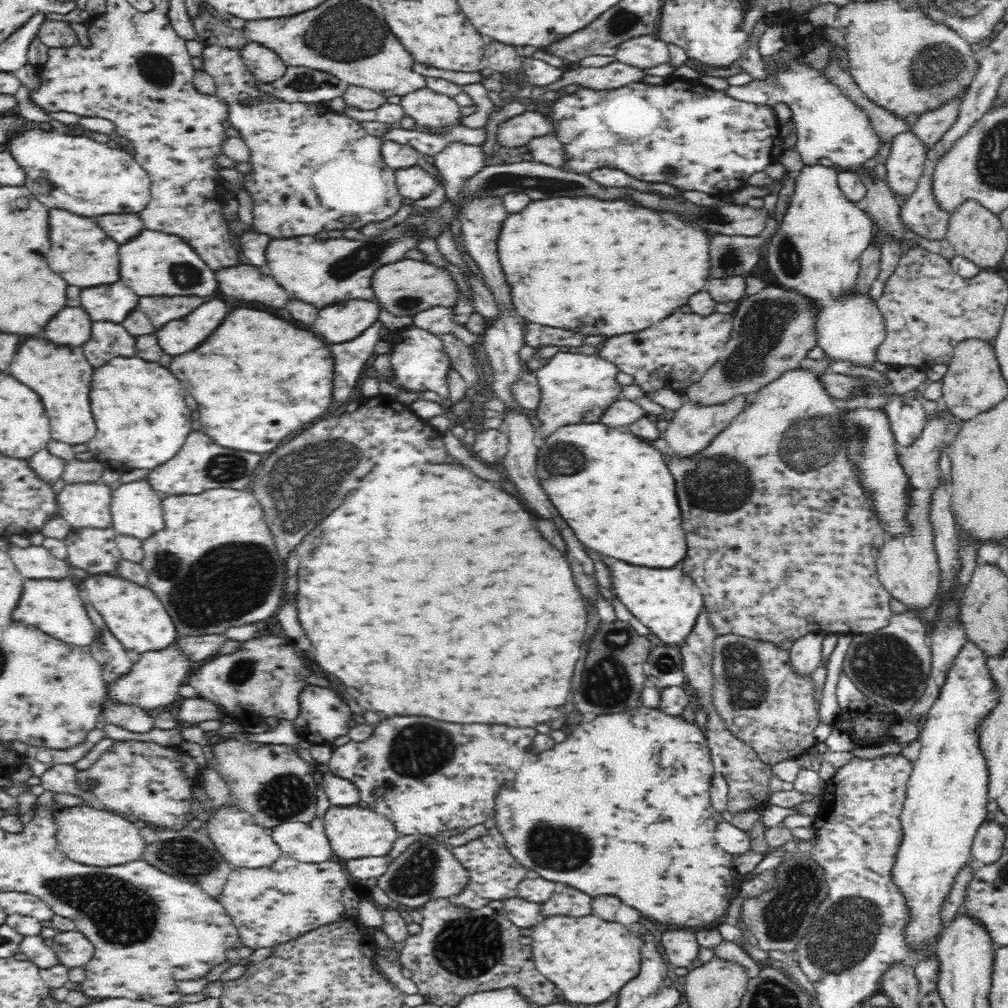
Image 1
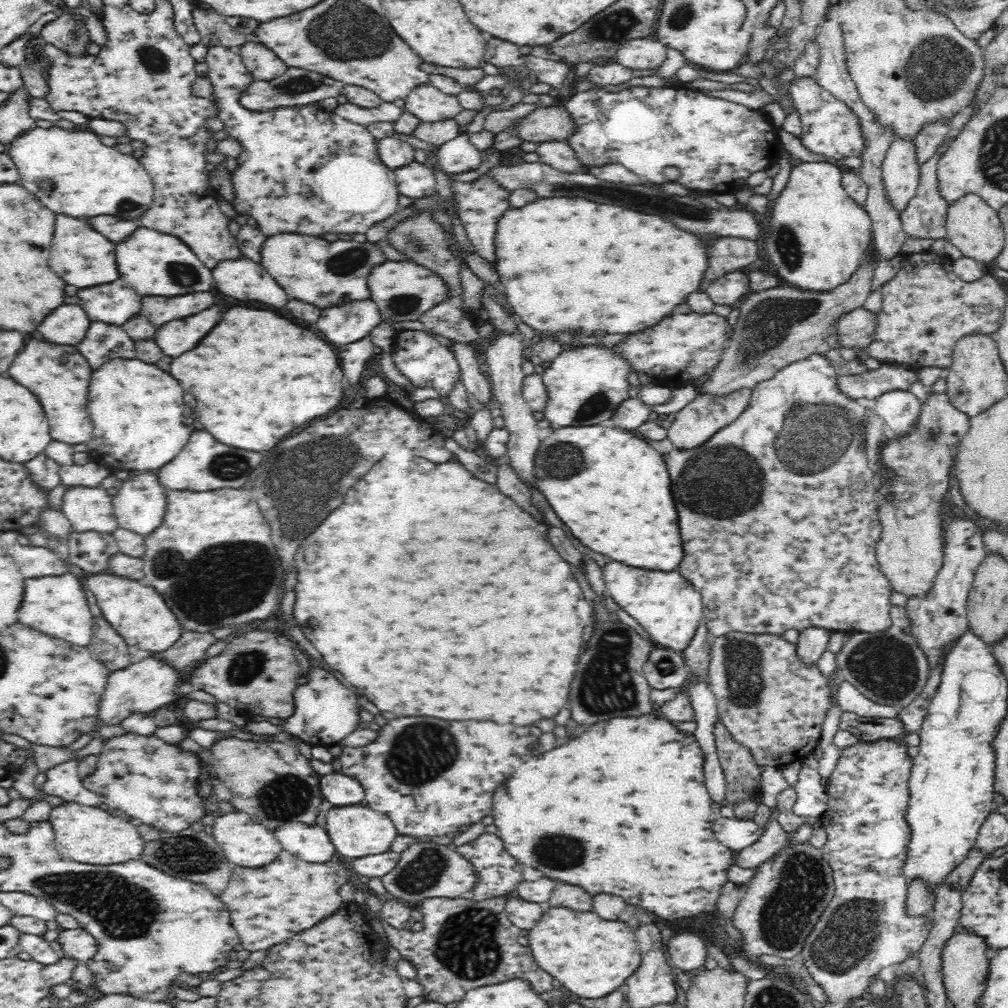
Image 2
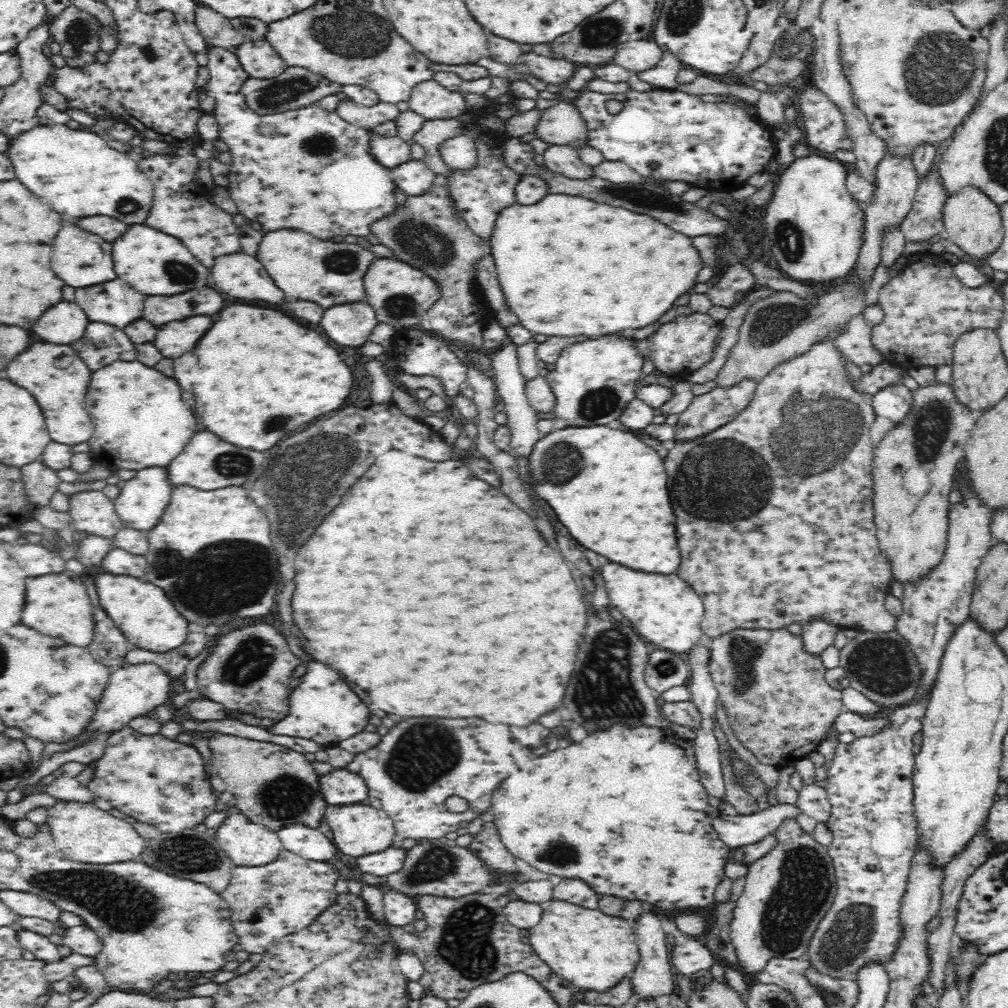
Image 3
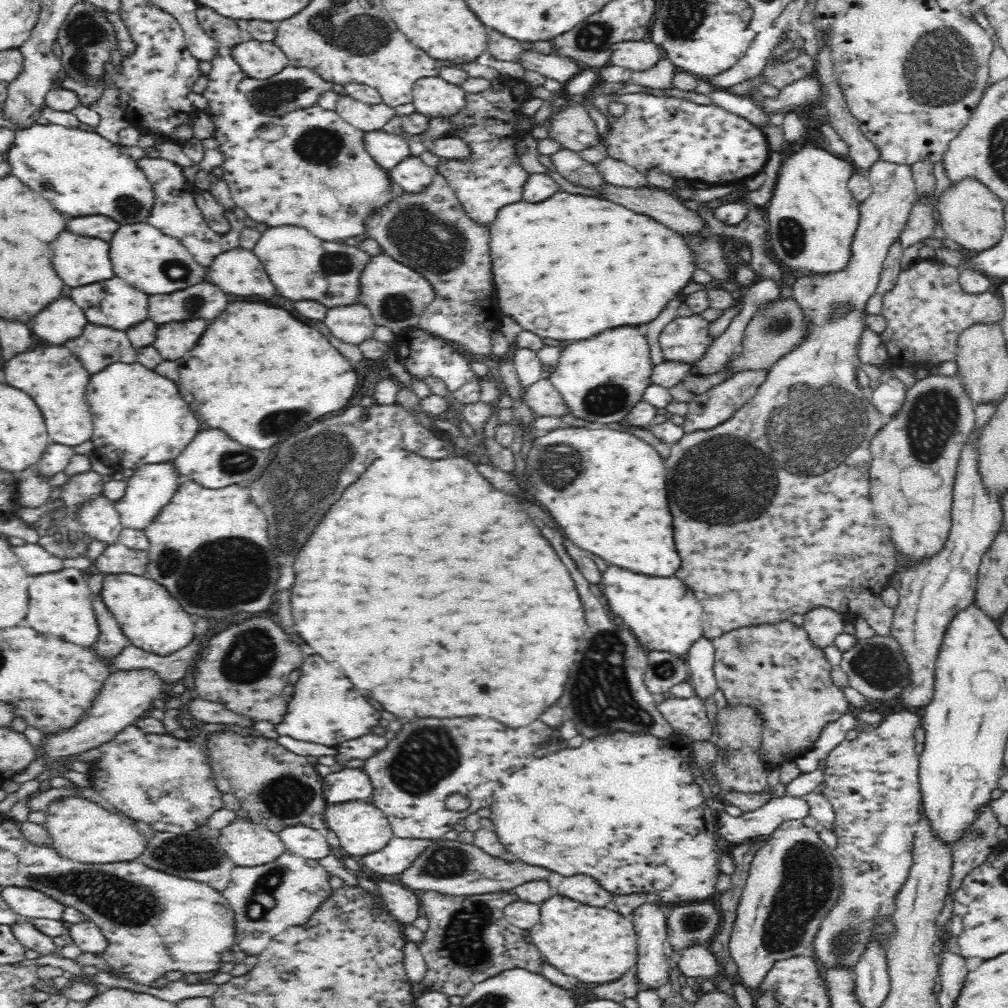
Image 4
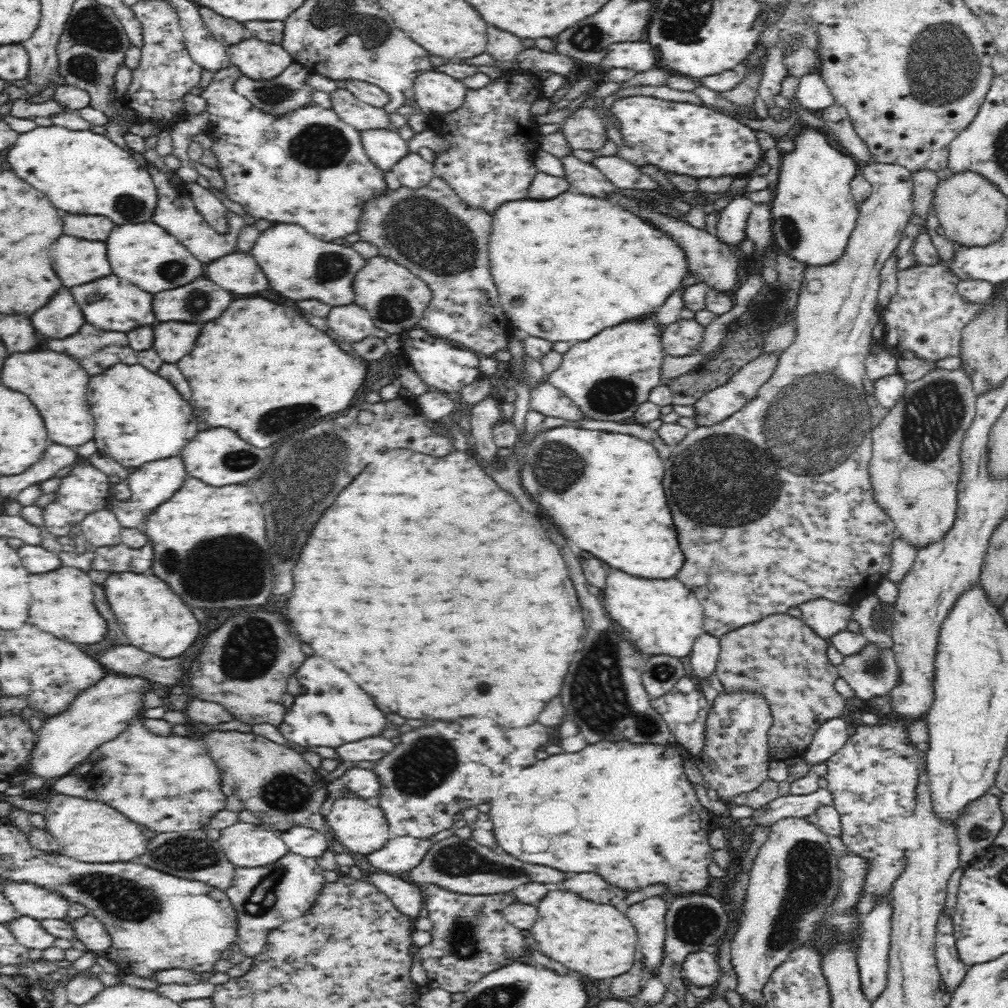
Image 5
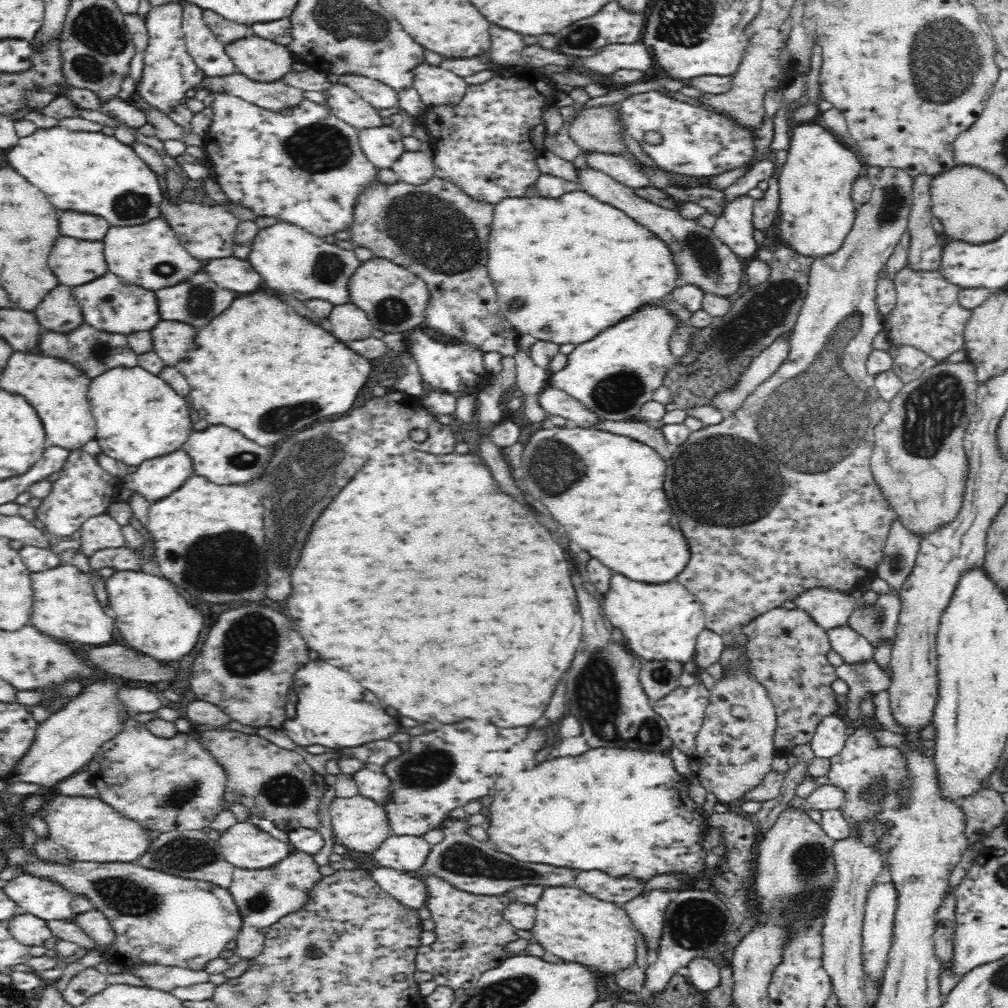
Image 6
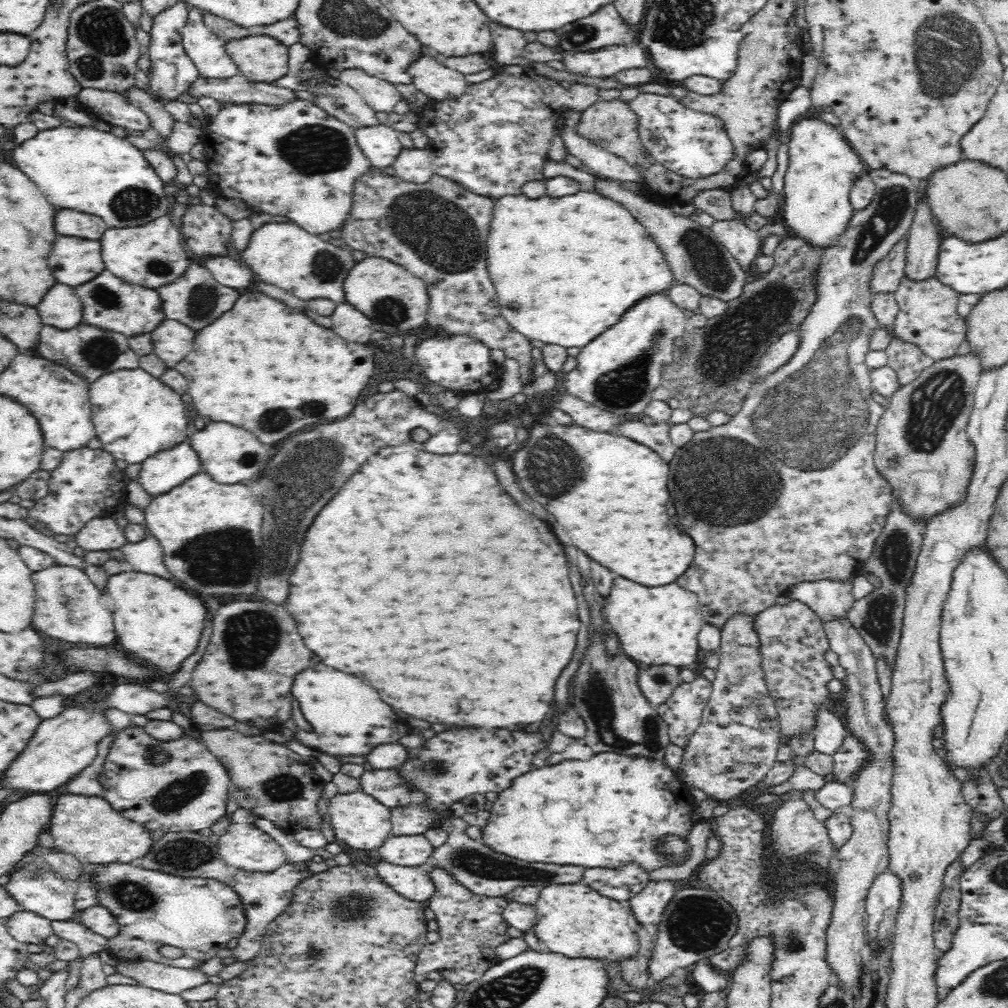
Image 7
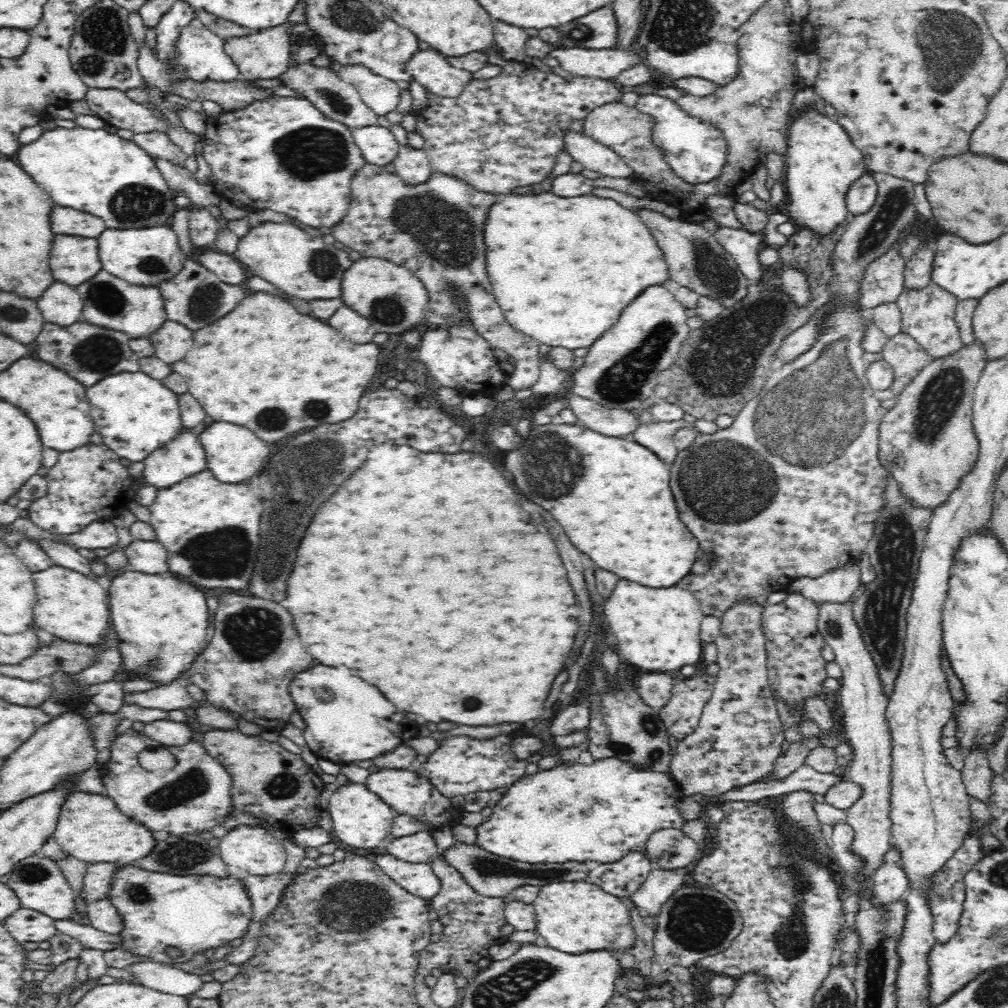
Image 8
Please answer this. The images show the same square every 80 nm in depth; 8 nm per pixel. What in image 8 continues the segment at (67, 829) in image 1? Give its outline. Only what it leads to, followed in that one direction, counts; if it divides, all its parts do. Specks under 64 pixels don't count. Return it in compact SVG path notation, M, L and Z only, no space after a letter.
M89 792L68 793L59 806L55 829L52 834L60 848L68 855L90 864L92 862L116 862L122 865L145 857L157 841L152 831L120 812L104 795Z

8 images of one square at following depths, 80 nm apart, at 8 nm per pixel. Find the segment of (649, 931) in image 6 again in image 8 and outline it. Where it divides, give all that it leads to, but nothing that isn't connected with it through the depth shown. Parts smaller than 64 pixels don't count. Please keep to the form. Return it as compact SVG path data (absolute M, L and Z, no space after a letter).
M655 867L650 872L640 890L636 890L631 897L634 907L644 919L660 915L664 904L681 888L685 874L688 874L688 871L680 868L668 870Z

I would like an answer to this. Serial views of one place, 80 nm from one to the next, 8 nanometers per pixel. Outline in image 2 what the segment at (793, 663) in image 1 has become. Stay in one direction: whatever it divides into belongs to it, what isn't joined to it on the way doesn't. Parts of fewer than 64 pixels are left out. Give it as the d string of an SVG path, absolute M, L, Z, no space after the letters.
M826 628L803 629L795 643L797 660L804 666L817 664L827 647L830 632Z

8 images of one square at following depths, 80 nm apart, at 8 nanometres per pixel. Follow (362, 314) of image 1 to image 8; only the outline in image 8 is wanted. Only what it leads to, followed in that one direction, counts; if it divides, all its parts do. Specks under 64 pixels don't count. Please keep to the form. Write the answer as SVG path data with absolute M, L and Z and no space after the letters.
M342 306L336 310L336 314L328 320L330 326L334 326L338 332L342 332L348 340L352 342L370 342L374 335L372 332L372 322L364 316L360 316L356 310Z

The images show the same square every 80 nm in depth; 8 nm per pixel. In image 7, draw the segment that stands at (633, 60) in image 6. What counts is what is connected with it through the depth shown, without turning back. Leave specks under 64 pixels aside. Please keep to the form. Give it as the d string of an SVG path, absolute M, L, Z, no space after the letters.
M640 44L612 45L594 52L562 52L566 71L584 77L614 77L624 70L644 69L650 56Z

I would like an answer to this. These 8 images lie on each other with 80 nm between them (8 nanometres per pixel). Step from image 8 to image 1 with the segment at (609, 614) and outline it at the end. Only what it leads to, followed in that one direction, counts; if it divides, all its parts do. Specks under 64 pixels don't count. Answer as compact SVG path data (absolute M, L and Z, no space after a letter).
M614 562L614 580L616 596L644 626L650 629L662 642L673 645L692 630L702 608L702 594L694 580L686 576L680 568L648 568L648 566L630 566L626 562Z

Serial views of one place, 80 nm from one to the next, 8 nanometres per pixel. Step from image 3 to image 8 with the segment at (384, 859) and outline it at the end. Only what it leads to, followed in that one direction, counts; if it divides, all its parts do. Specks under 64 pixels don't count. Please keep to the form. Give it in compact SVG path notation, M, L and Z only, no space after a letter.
M431 830L405 837L388 838L384 845L386 854L416 864L426 863L432 856L439 854Z

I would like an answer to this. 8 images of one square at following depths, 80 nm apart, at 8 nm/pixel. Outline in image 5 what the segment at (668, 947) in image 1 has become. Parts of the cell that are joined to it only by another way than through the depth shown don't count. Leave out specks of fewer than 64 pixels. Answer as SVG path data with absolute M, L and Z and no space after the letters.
M705 950L688 953L686 960L682 962L682 973L686 981L689 981L695 988L700 986L713 988L720 975L716 954Z

